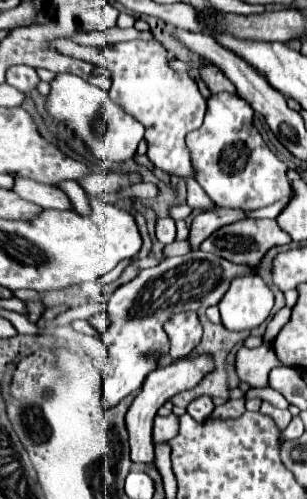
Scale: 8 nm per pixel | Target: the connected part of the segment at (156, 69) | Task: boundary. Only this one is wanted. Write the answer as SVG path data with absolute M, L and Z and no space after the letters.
M57 39L53 41L53 47L65 55L77 57L81 61L105 67L111 71L111 79L113 79L113 89L111 89L111 99L123 107L125 113L133 115L139 123L143 123L145 127L145 139L147 139L147 155L151 159L151 163L163 171L167 171L169 175L193 175L193 169L189 165L189 149L185 145L185 135L197 127L201 127L203 123L203 115L205 115L205 99L201 97L197 83L189 77L189 75L179 75L175 71L171 71L167 67L167 49L161 43L155 41L119 41L119 43L111 43L111 47L87 47L87 45L79 45L71 39Z

